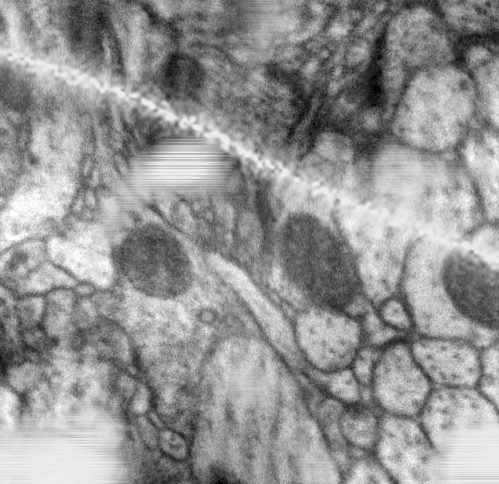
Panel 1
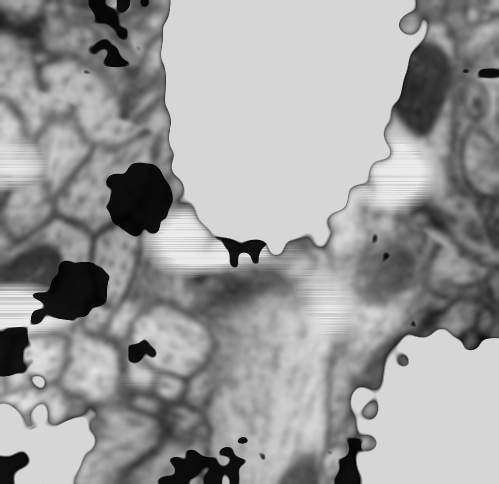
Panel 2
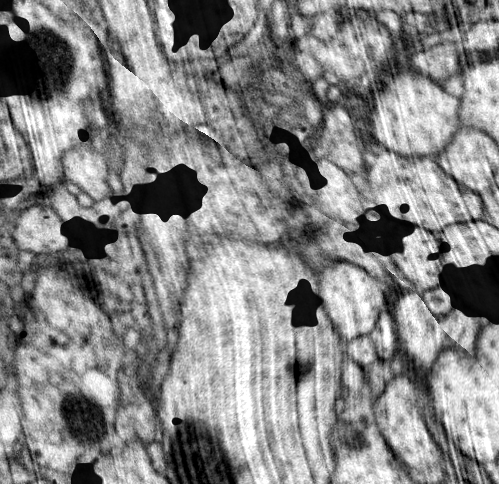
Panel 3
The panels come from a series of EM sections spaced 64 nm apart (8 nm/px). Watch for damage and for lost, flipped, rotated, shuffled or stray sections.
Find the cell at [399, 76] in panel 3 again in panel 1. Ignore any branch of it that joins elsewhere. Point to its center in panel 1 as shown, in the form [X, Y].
[432, 113]

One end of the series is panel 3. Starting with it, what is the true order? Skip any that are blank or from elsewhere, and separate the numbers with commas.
3, 2, 1

